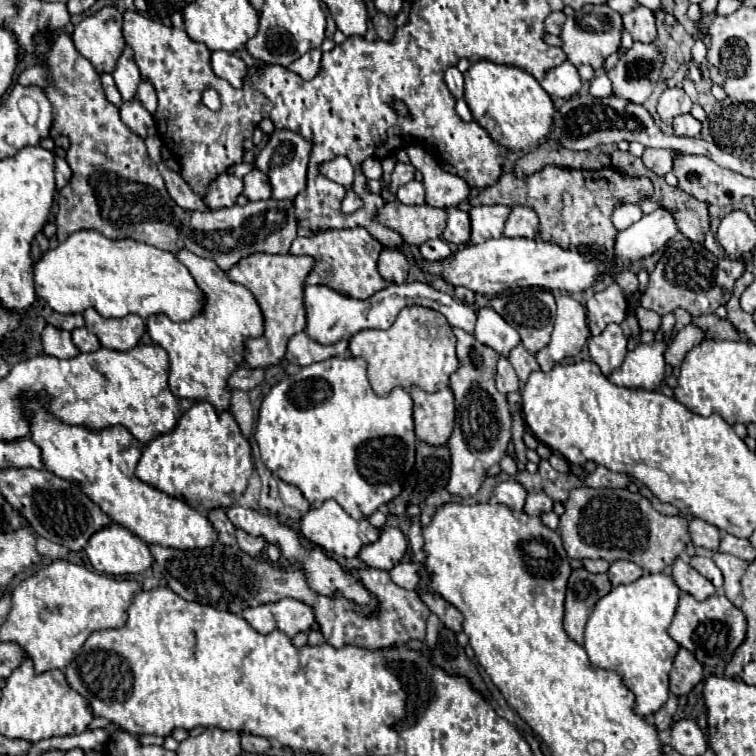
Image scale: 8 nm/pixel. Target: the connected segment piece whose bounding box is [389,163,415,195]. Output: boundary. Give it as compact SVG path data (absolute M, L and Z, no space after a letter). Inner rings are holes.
M397 163L393 173L391 173L391 183L389 183L389 191L395 195L397 189L405 183L409 183L413 179L413 173L415 173L415 167L413 165L405 165L405 163Z

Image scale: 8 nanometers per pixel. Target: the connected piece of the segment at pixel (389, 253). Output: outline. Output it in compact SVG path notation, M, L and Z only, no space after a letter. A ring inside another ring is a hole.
M383 249L379 255L379 273L383 279L393 283L403 283L409 273L409 261L399 249Z

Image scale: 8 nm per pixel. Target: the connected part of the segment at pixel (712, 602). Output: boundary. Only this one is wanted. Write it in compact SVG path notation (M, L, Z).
M681 593L679 605L669 627L669 635L687 651L699 659L703 665L721 665L731 661L733 651L745 639L745 617L743 613L725 597L725 595L711 595L705 601L695 601L689 593Z

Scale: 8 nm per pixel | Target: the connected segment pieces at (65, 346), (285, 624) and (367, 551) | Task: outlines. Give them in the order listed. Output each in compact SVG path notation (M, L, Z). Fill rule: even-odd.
M47 325L41 333L41 339L43 339L43 349L47 355L59 357L59 359L71 359L79 355L79 349L75 347L69 331L59 331Z
M291 597L259 607L249 607L243 611L243 617L261 635L279 629L287 637L295 637L297 633L309 633L315 623L313 607Z
M385 527L381 537L359 551L359 559L373 569L393 569L407 551L407 539L399 527Z

